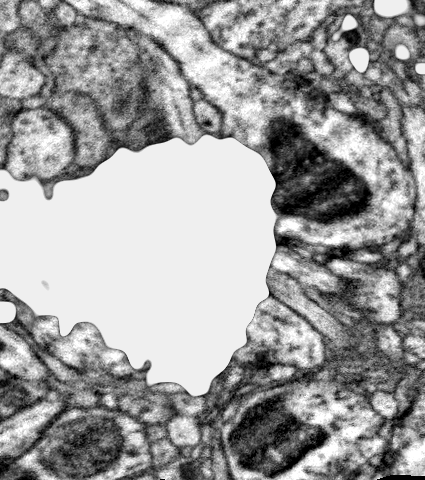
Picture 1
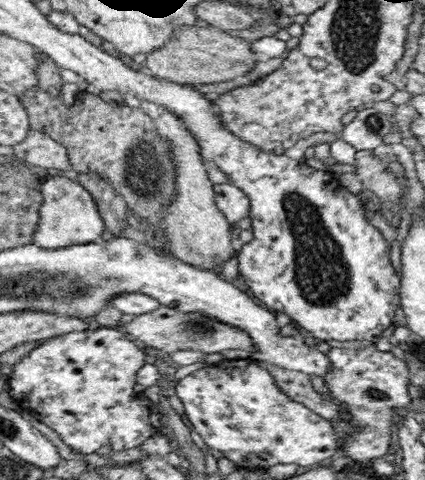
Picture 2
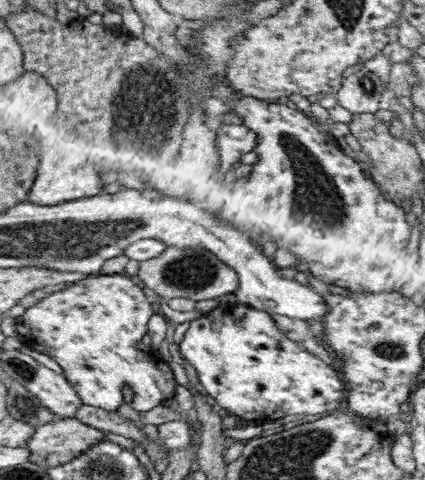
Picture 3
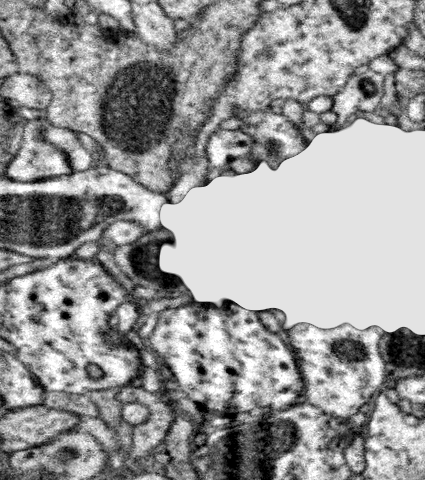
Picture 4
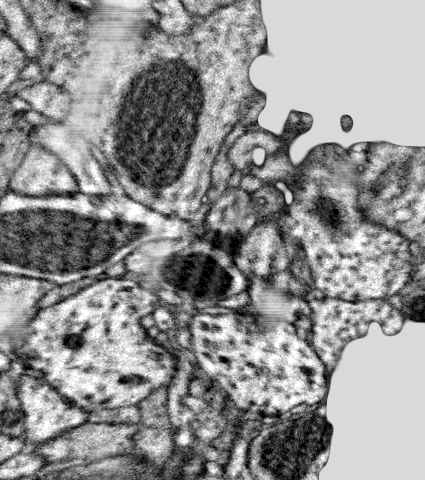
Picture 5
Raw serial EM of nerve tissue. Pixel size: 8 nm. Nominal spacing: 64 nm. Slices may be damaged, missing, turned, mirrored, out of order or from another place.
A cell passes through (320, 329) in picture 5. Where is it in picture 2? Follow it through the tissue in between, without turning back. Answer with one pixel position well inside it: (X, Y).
(371, 383)

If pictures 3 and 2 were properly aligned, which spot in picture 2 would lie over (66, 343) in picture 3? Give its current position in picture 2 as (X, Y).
(53, 399)

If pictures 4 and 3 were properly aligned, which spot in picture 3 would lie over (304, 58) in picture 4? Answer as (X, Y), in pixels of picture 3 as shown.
(308, 59)

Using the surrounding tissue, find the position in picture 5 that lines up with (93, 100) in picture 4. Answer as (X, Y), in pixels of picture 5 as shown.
(111, 112)

